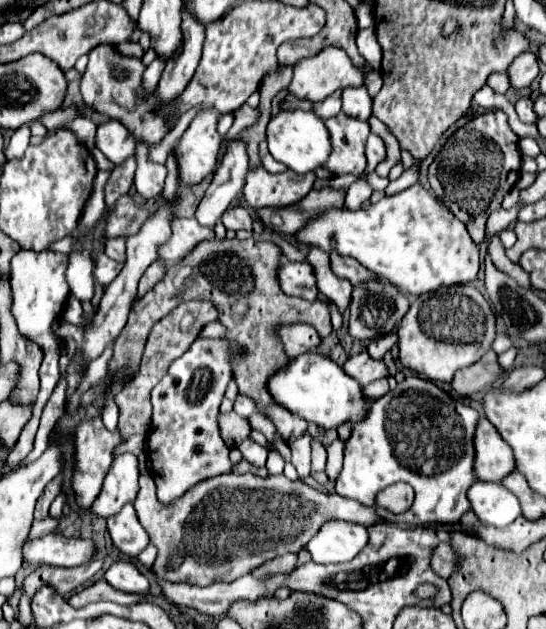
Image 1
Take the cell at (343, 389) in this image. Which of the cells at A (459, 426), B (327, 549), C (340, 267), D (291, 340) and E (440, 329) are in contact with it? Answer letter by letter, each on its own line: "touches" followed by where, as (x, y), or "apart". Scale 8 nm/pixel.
A: touches (366, 414)
B: apart
C: apart
D: touches (302, 354)
E: apart

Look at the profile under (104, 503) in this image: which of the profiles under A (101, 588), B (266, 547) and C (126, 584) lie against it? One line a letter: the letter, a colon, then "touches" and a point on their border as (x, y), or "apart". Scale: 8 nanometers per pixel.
A: apart
B: touches (138, 488)
C: apart

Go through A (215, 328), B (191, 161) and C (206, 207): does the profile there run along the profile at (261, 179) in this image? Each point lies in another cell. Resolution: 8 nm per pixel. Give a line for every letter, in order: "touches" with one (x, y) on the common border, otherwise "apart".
A: apart
B: apart
C: touches (243, 183)

